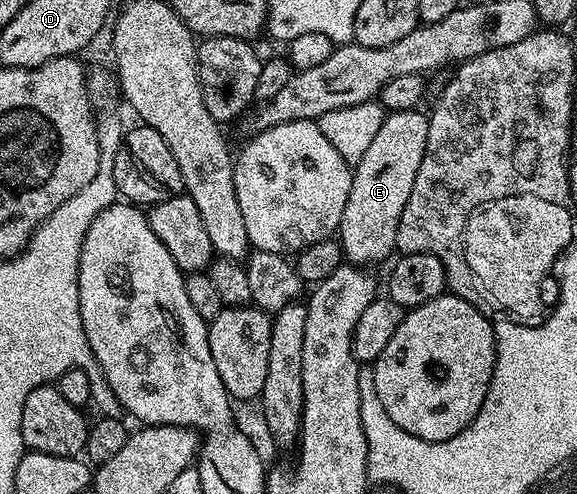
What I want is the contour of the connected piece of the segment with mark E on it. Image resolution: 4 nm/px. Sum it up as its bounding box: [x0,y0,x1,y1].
[337,109,429,267]

